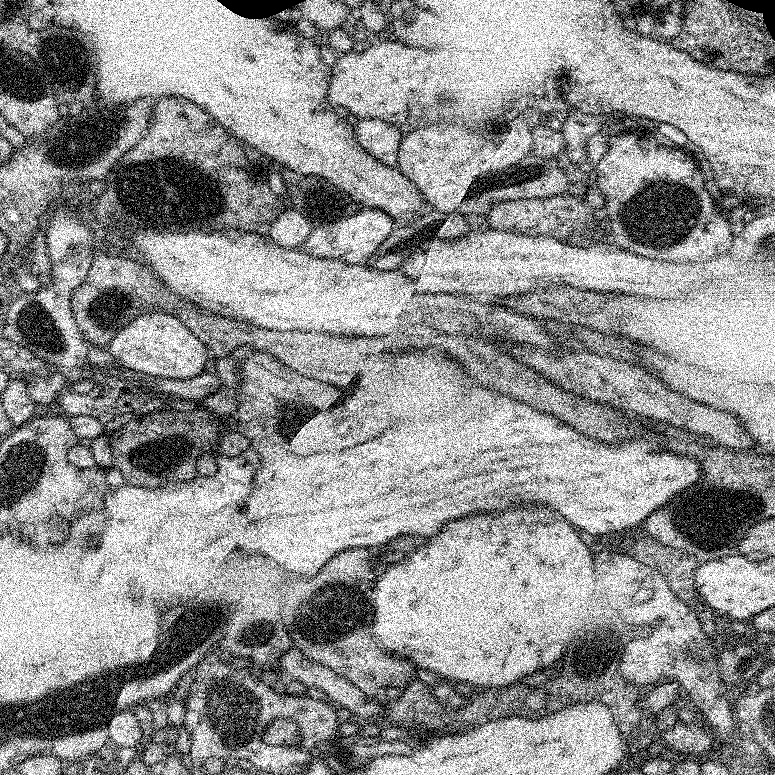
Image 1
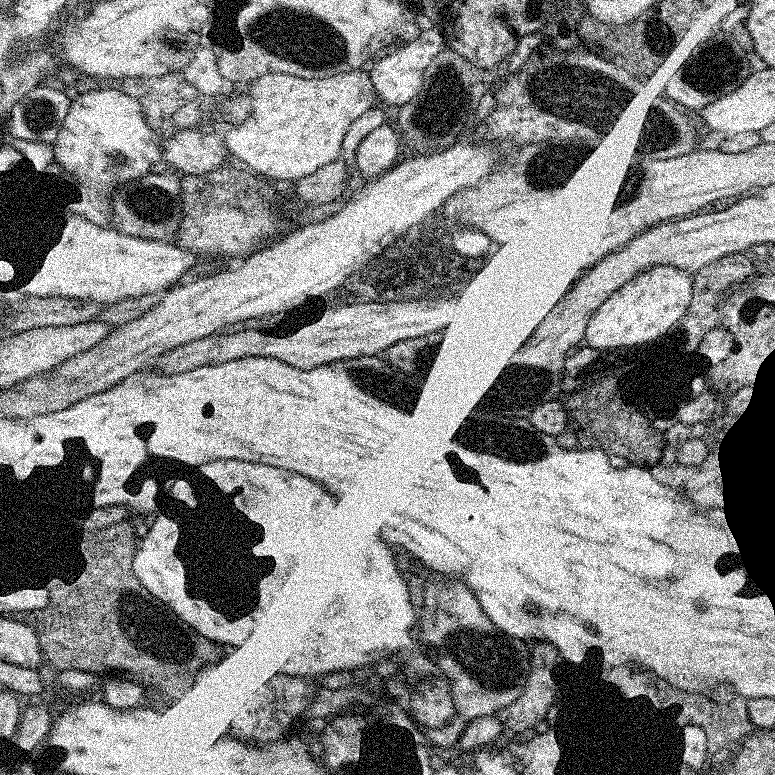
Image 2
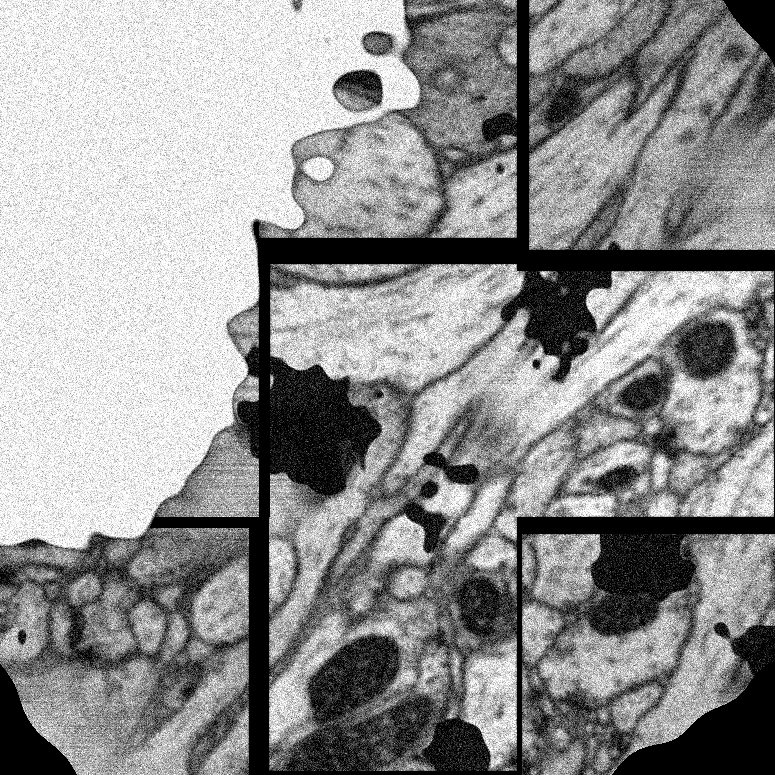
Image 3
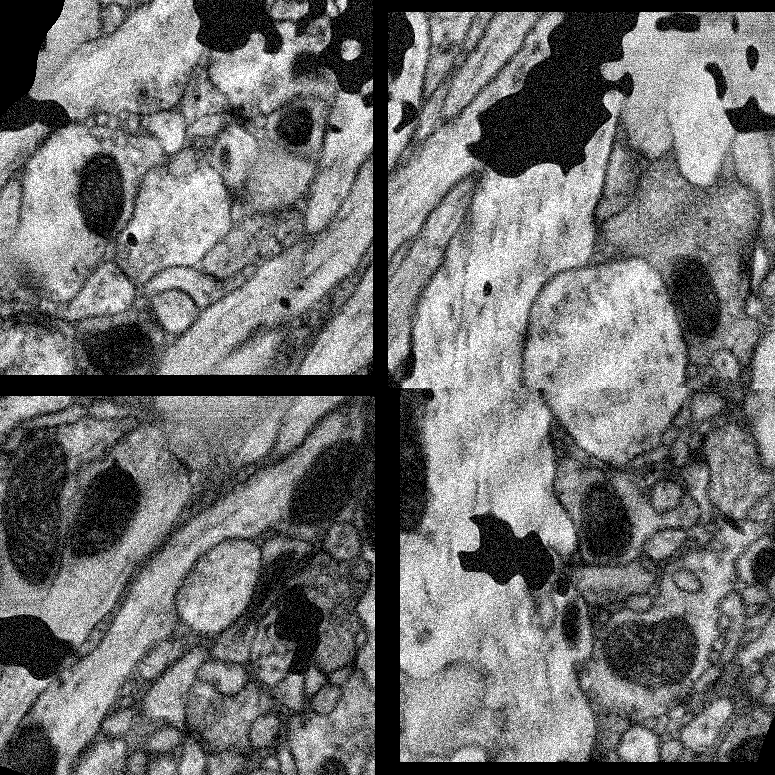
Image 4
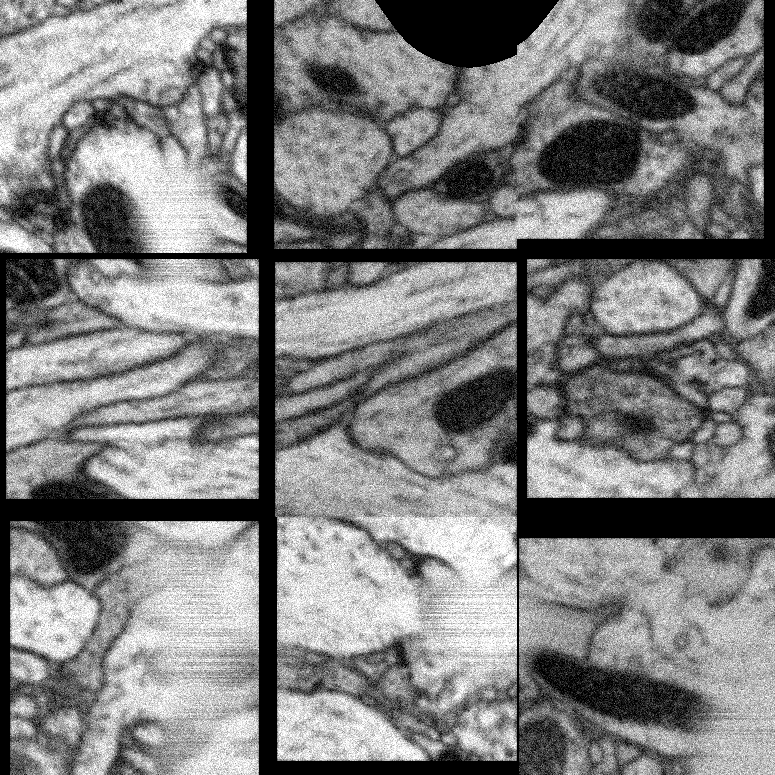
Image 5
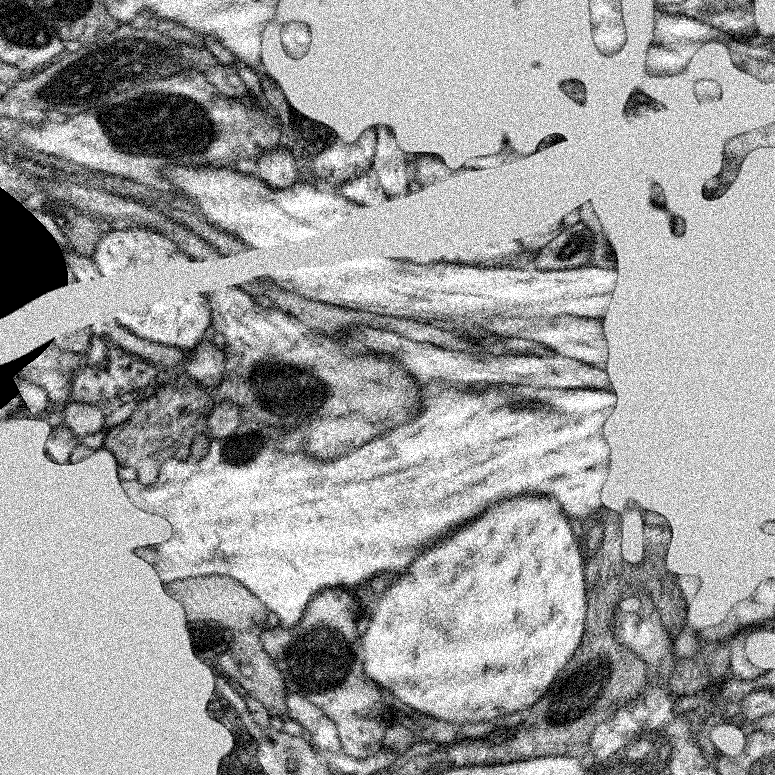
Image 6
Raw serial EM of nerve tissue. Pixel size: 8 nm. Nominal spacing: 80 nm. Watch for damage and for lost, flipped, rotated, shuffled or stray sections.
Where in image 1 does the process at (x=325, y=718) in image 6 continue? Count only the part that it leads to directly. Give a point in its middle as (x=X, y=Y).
(x=294, y=665)

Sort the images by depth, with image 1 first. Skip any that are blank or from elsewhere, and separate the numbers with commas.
1, 5, 6, 3, 4, 2

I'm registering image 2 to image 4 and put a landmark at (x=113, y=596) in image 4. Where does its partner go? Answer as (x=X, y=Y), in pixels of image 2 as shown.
(x=680, y=212)

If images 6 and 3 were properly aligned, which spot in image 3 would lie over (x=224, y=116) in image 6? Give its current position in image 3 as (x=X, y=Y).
(x=409, y=646)

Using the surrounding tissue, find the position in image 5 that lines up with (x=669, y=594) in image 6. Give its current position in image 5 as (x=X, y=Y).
(x=108, y=619)

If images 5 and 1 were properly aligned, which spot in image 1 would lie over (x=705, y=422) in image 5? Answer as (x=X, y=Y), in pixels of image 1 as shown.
(x=102, y=446)

